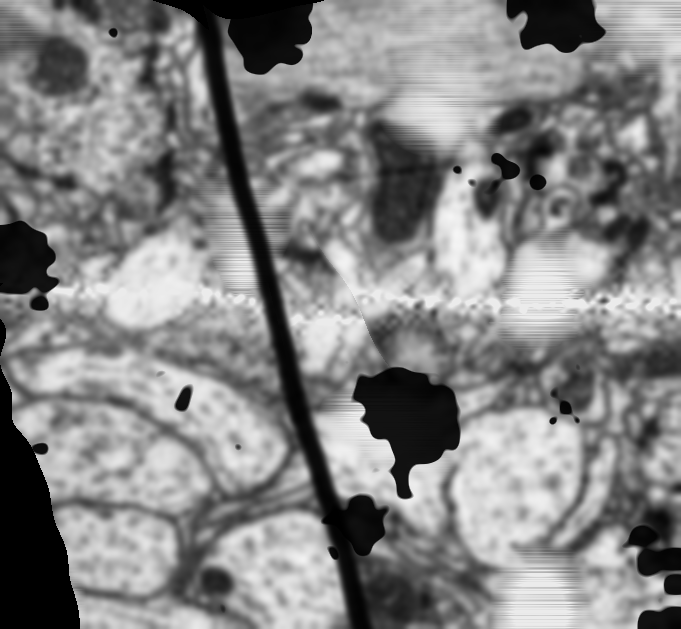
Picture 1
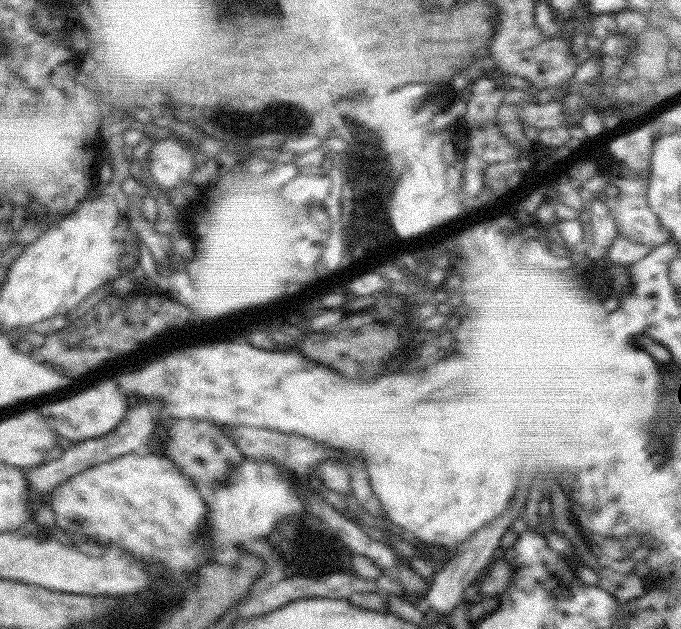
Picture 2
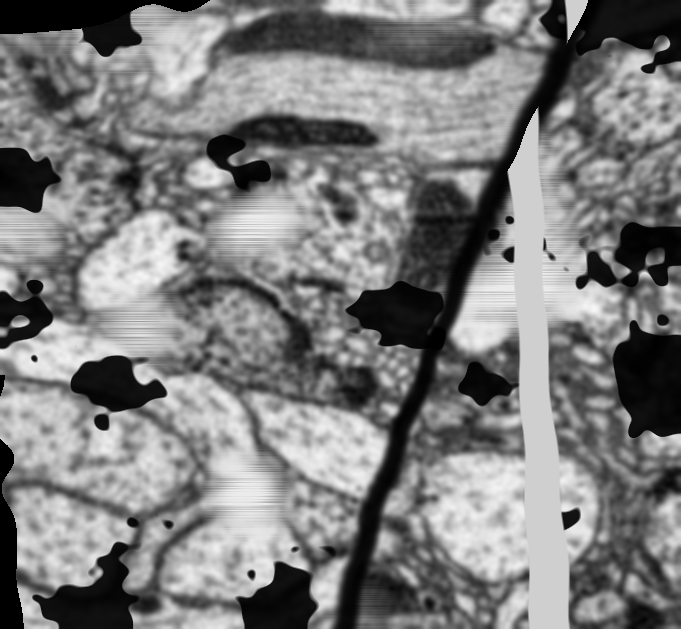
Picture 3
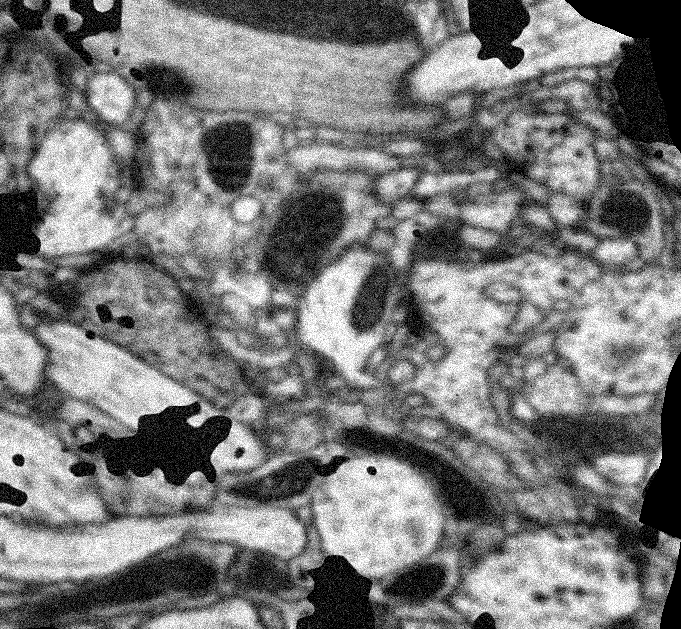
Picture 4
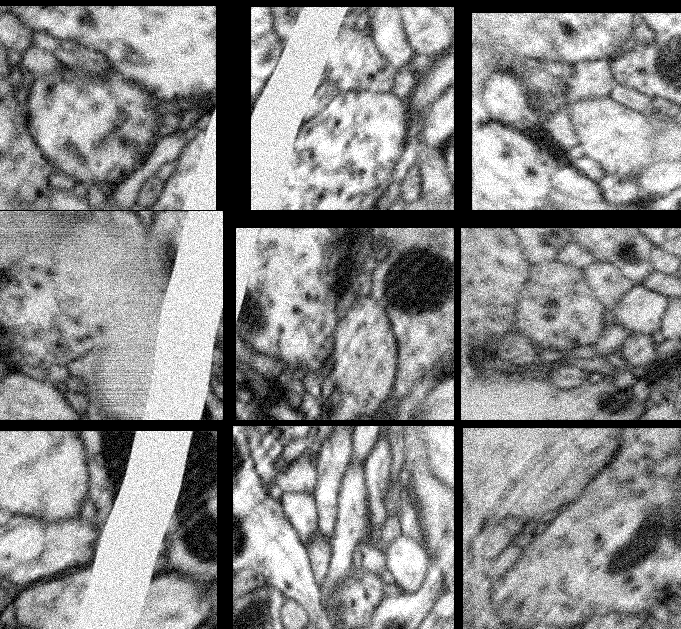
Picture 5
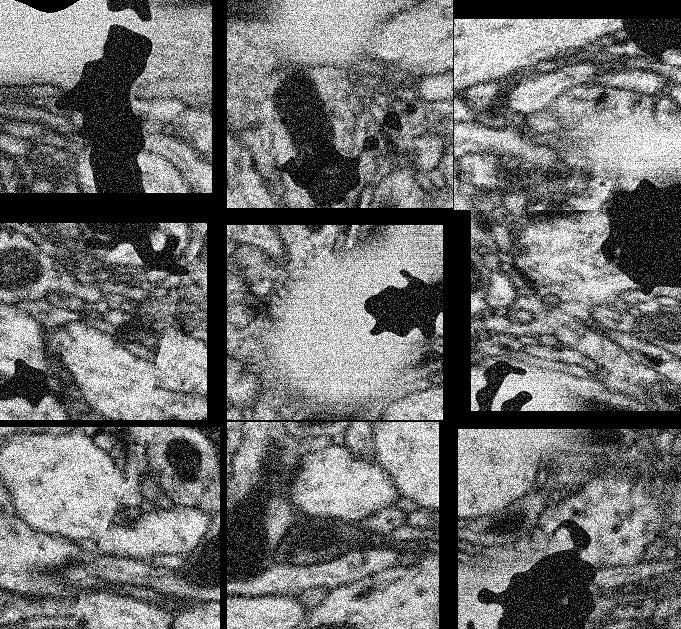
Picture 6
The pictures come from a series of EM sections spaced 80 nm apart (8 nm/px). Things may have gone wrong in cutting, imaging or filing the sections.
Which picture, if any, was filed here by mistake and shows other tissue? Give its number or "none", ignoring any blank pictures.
5

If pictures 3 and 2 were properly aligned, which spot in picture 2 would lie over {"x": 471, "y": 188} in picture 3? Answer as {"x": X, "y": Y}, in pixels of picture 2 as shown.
{"x": 374, "y": 126}

